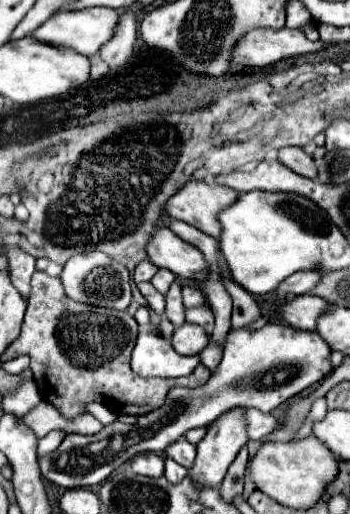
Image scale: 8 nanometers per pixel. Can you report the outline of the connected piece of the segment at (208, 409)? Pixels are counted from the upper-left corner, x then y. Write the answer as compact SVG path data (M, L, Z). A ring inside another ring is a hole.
M269 323L261 329L231 329L223 359L205 385L197 389L171 389L165 405L141 415L135 425L117 421L95 435L67 435L55 453L39 457L41 475L65 489L99 485L135 455L147 451L163 453L163 449L183 437L185 431L211 425L221 413L233 407L257 407L263 413L277 409L331 373L329 355L329 345L315 331L299 331L289 325L283 327L281 323Z

